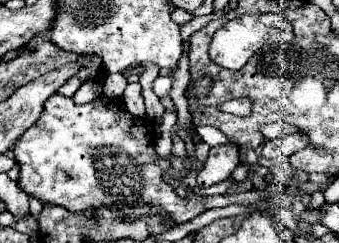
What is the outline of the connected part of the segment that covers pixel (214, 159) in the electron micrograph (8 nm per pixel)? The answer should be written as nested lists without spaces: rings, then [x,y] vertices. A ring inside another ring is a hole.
[[[222,144],[210,148],[210,154],[204,162],[204,168],[198,172],[196,182],[198,186],[212,186],[222,180],[228,180],[234,168],[238,166],[238,146],[236,144]]]

